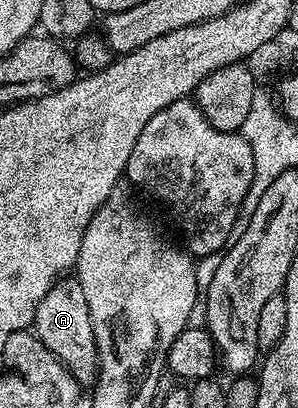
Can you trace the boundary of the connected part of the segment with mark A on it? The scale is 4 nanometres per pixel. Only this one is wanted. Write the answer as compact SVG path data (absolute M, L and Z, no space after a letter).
M63 276L54 283L54 287L44 296L44 300L38 305L38 311L34 317L33 333L46 345L51 352L68 368L68 372L79 384L94 384L98 380L98 349L96 348L96 336L92 330L92 316L88 312L88 300L84 297L84 288L80 288L77 277Z

